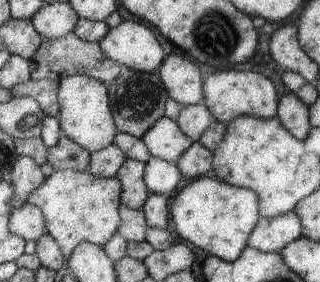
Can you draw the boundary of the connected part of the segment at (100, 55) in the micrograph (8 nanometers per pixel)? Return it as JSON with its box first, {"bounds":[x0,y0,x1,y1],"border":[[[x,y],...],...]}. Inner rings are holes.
{"bounds":[30,31,123,85],"border":[[[73,31],[56,39],[43,38],[30,60],[32,63],[31,78],[51,79],[56,83],[71,75],[87,75],[108,85],[117,79],[123,70],[123,66],[117,61],[105,56],[99,43],[81,40]]]}

